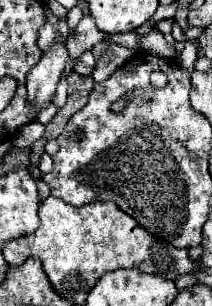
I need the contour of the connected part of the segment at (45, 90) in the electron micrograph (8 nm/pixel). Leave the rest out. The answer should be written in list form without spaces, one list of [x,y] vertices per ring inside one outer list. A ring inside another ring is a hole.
[[[59,20],[57,24],[57,38],[53,40],[53,46],[49,52],[43,54],[41,62],[31,68],[31,72],[27,74],[27,94],[31,104],[35,104],[39,110],[49,106],[57,88],[57,82],[61,80],[61,74],[67,66],[69,60],[69,52],[65,48],[67,38],[71,36],[71,30],[67,26],[67,22]]]

